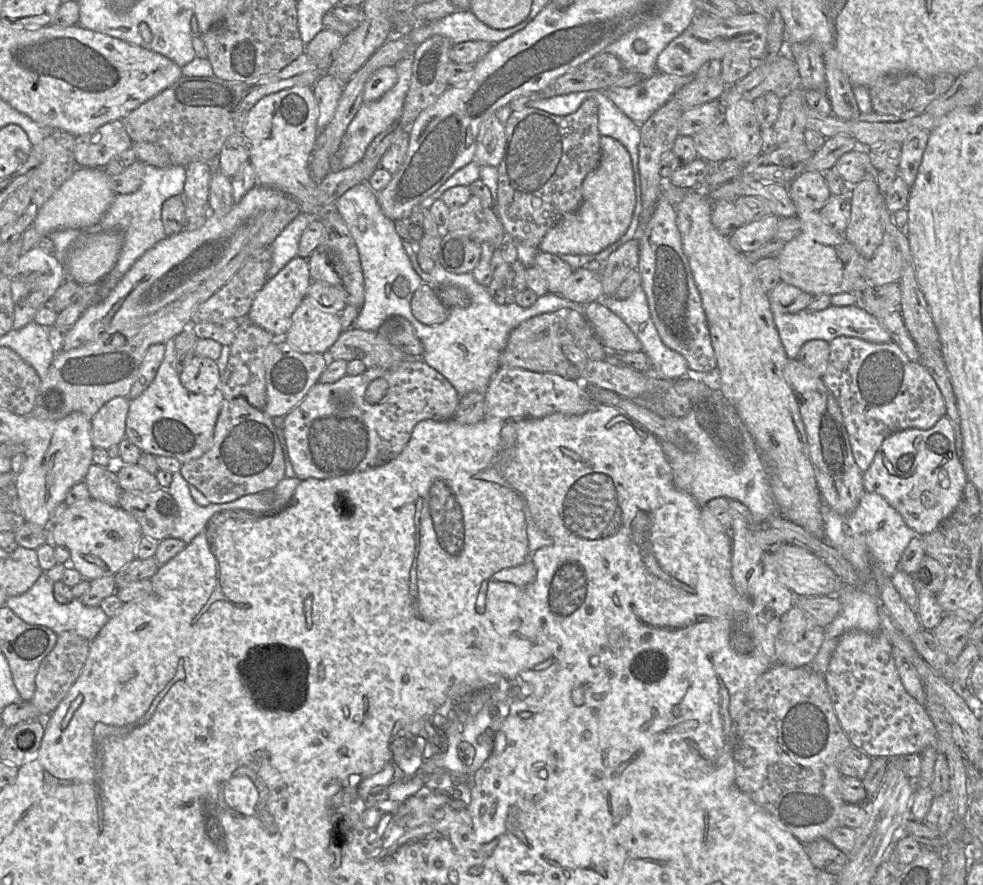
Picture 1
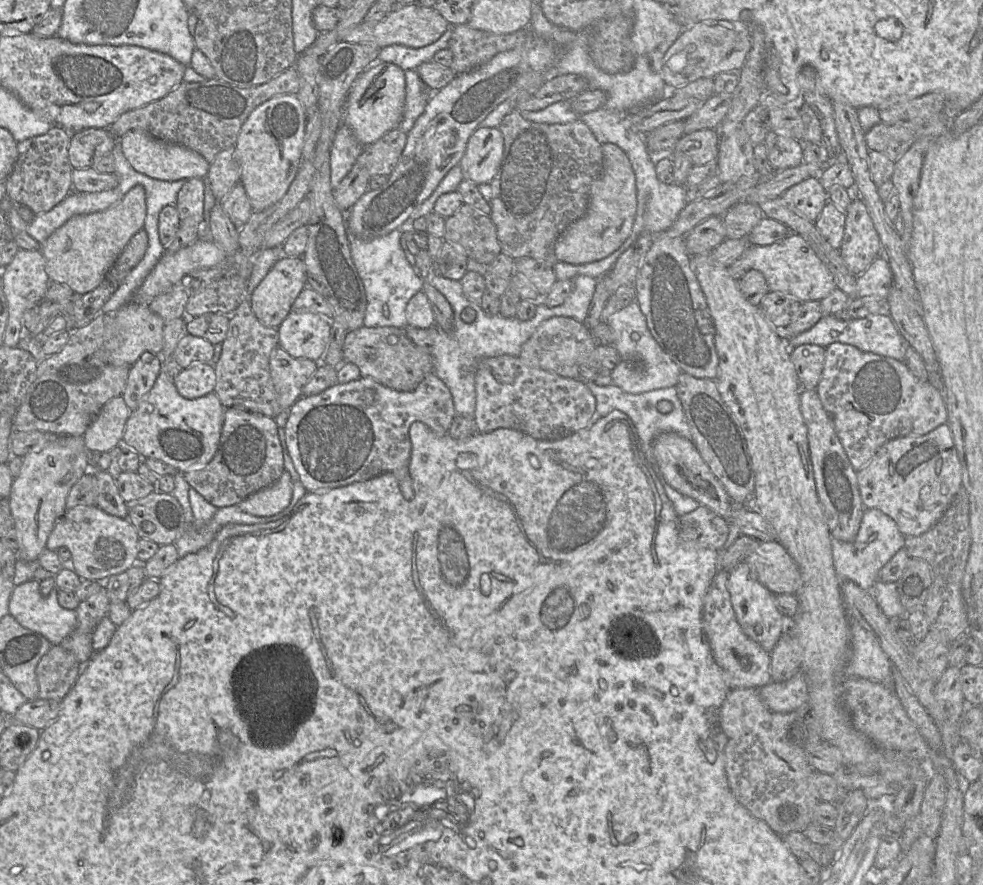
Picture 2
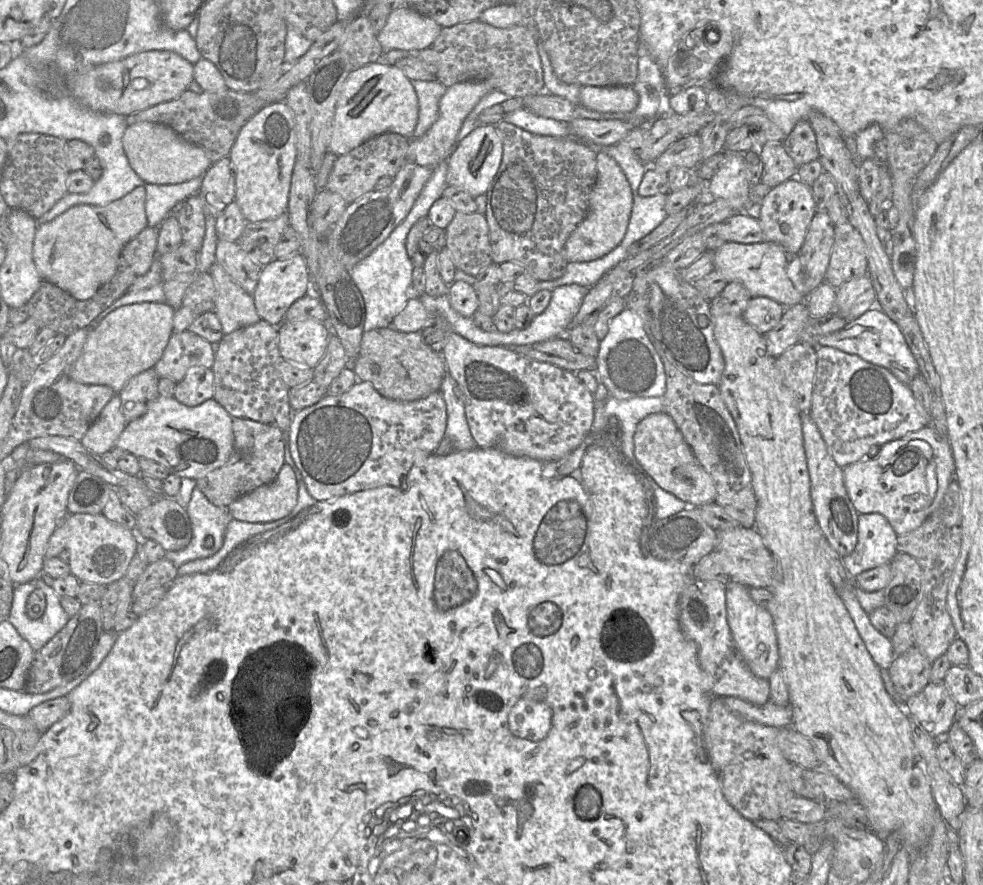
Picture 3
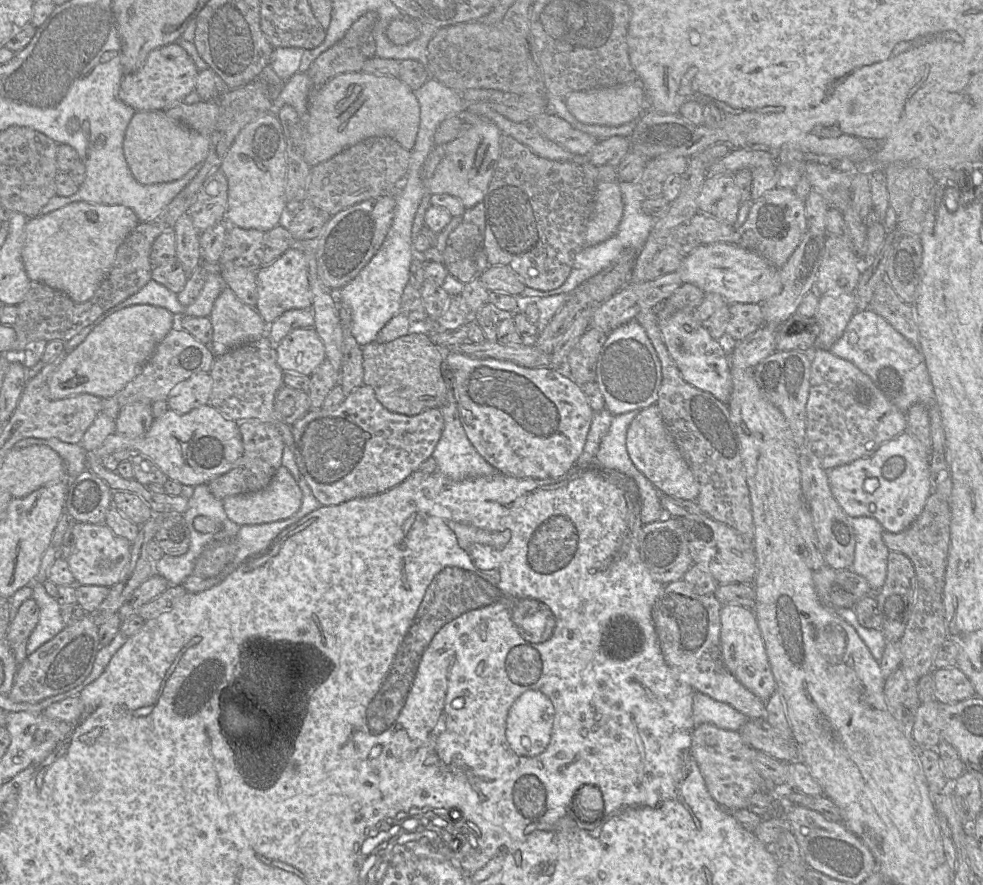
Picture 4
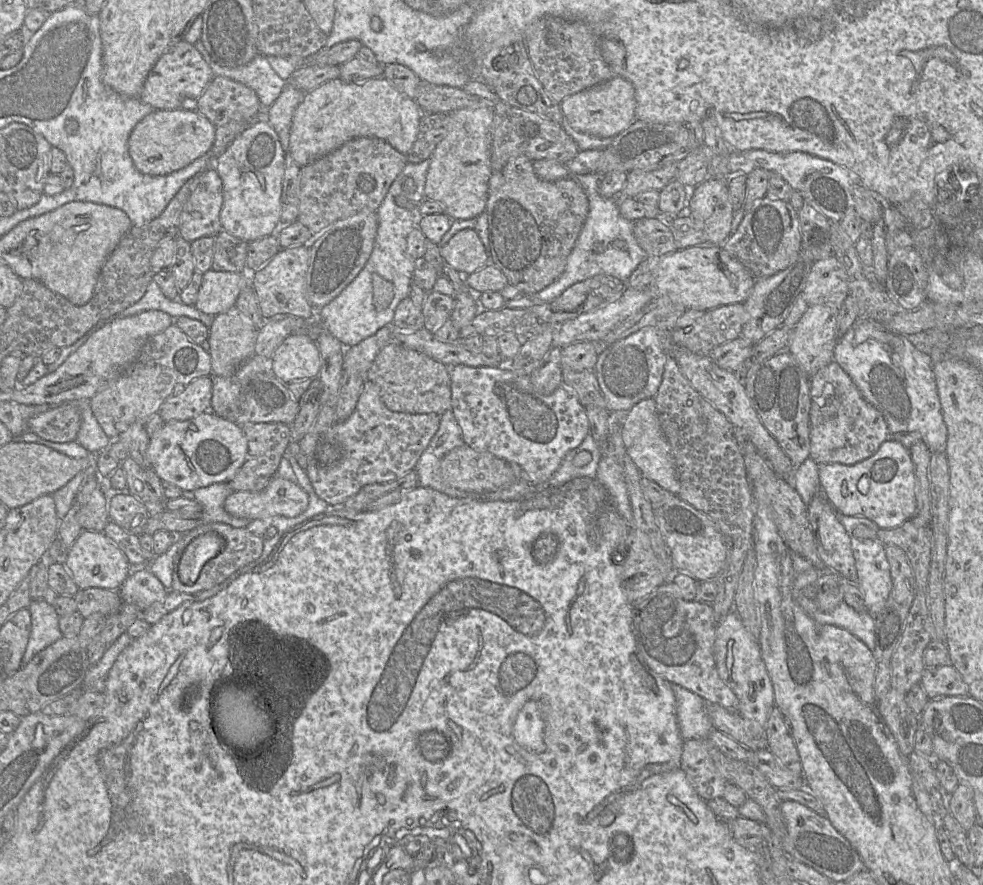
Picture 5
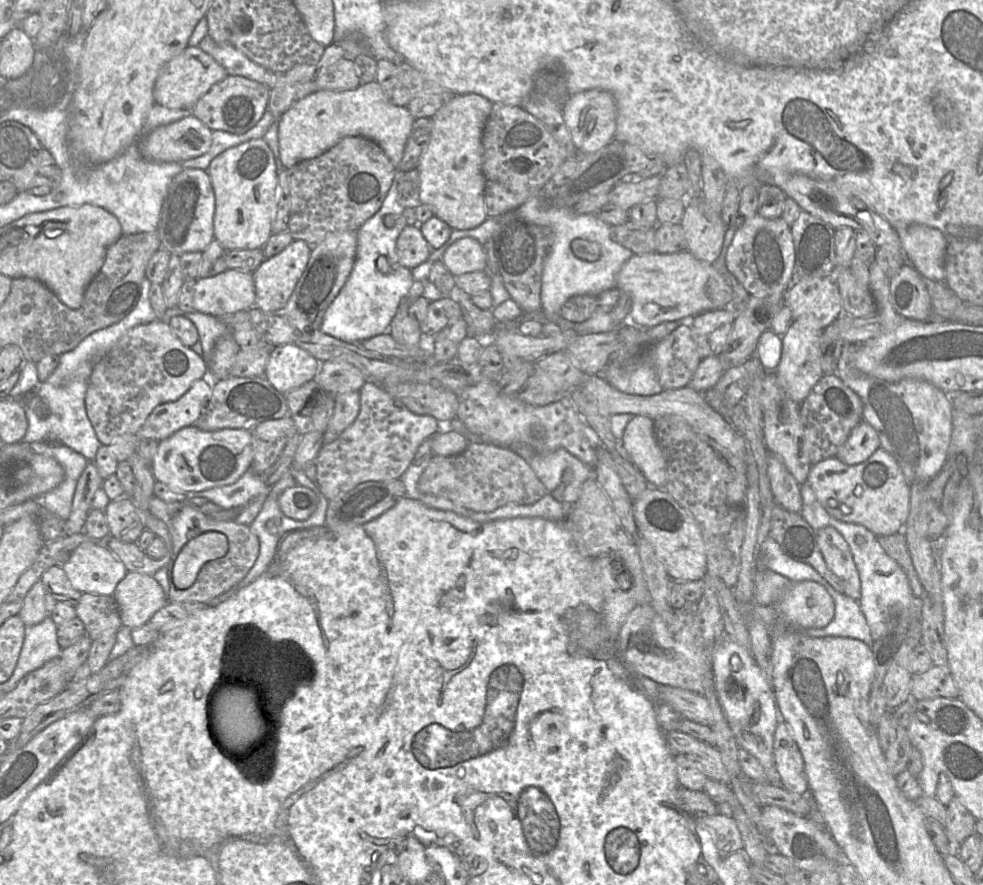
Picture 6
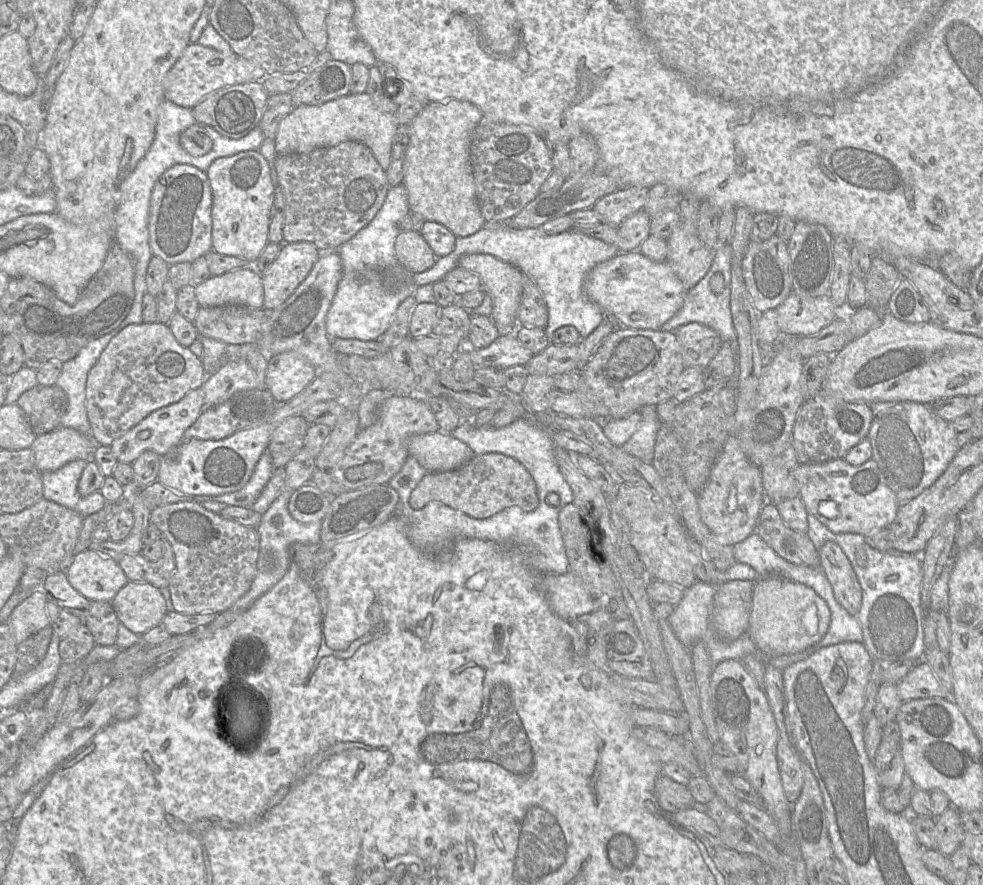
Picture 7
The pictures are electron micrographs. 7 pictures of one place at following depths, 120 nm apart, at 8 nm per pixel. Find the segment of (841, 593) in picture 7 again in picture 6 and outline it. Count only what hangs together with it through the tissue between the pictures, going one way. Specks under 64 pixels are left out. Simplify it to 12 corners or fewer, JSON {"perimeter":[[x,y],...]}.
{"perimeter":[[832,526],[816,535],[843,594],[859,601],[861,582],[847,542]]}

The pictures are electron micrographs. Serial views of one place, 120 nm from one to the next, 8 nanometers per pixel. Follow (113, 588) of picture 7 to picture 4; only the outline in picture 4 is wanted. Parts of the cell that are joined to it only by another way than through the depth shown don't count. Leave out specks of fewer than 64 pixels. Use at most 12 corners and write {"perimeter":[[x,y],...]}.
{"perimeter":[[74,523],[76,585],[112,587],[132,544],[104,523]]}

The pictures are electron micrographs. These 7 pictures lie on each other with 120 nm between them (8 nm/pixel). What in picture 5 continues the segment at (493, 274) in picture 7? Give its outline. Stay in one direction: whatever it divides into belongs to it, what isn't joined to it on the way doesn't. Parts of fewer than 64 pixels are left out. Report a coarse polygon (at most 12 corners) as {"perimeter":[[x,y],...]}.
{"perimeter":[[474,229],[457,232],[440,249],[463,276],[488,265]]}

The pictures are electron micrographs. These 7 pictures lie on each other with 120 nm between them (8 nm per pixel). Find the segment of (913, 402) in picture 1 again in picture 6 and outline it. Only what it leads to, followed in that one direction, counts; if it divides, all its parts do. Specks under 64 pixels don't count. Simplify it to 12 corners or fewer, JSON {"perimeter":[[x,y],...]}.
{"perimeter":[[862,419],[835,456],[845,464],[866,461],[879,447],[876,430]]}

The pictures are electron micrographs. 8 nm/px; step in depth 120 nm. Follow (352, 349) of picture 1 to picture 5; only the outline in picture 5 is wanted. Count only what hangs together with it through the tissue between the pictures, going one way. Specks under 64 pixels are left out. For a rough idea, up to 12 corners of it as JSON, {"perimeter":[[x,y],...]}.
{"perimeter":[[393,340],[365,379],[393,412],[451,408],[450,367]]}

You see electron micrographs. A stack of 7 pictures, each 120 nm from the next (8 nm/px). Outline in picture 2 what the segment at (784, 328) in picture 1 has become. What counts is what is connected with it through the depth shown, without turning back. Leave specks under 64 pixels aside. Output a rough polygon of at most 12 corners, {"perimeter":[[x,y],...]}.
{"perimeter":[[823,315],[810,329],[787,341],[826,348],[839,334],[869,329],[865,318],[841,320]]}

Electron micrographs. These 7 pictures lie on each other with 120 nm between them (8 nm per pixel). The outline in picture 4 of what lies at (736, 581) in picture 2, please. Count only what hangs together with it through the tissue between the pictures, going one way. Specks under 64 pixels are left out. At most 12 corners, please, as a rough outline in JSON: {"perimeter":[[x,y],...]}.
{"perimeter":[[720,610],[729,672],[767,701],[776,682],[753,610]]}

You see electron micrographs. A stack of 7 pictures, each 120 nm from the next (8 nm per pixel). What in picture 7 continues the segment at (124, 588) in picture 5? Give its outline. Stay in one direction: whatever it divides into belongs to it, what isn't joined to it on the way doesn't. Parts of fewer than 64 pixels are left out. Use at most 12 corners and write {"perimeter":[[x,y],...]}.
{"perimeter":[[129,581],[111,603],[141,636],[168,612],[160,589]]}

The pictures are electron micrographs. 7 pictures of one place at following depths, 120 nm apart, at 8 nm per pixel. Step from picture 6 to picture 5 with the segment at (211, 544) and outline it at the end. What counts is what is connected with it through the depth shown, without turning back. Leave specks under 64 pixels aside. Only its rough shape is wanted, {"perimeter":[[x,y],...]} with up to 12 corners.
{"perimeter":[[215,532],[192,540],[179,561],[180,580],[194,584],[204,565],[222,551]]}

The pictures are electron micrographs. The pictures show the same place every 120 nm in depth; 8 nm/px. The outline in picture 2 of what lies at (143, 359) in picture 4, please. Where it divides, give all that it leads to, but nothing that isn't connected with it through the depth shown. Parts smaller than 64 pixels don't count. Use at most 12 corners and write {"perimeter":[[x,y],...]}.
{"perimeter":[[149,305],[114,313],[109,362],[132,366],[163,348],[165,321]]}

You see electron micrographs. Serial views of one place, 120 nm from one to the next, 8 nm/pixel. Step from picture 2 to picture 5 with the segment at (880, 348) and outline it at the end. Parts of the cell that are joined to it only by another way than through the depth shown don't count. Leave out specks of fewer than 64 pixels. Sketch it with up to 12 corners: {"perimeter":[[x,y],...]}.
{"perimeter":[[858,317],[834,360],[889,439],[945,452],[933,360]]}

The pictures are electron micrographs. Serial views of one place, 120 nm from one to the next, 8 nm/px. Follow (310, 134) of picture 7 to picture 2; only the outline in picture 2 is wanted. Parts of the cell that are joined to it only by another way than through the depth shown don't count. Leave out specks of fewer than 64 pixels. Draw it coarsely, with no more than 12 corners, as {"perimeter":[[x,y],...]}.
{"perimeter":[[377,60],[350,89],[342,124],[362,146],[398,129],[405,71]]}

